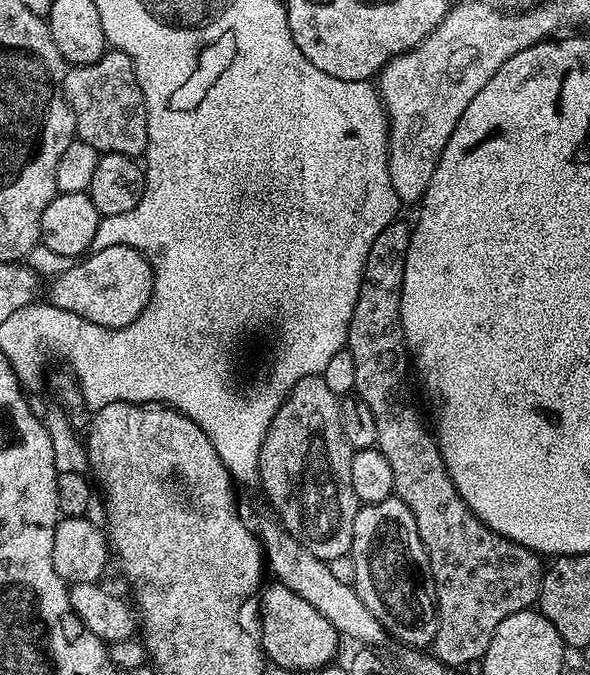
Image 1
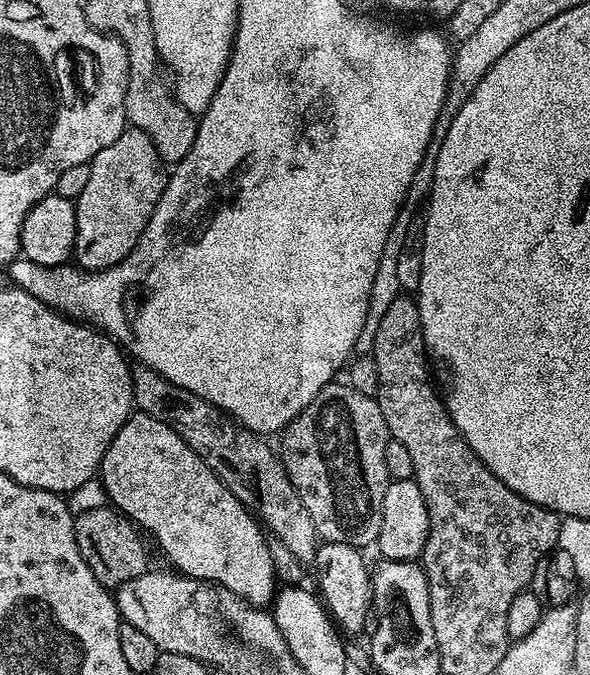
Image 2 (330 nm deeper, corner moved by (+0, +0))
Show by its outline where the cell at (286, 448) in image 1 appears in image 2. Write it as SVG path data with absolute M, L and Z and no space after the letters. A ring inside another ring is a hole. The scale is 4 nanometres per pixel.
M333 382L324 387L314 398L314 402L310 402L310 406L306 406L306 410L302 410L302 414L294 417L289 422L288 427L283 429L284 452L282 451L282 459L290 482L294 482L302 502L306 502L306 510L310 510L310 518L314 518L314 530L317 537L324 542L346 542L350 546L364 550L367 549L367 544L369 546L375 545L378 534L382 530L382 498L386 498L386 486L390 482L386 470L386 442L390 437L386 426L386 418L382 418L382 410L375 398L359 393L348 382L340 383Z

